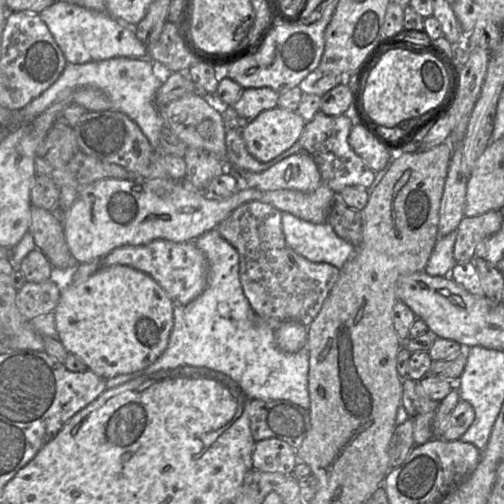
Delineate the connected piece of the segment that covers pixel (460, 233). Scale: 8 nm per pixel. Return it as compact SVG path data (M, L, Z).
M501 210L489 211L475 217L463 217L458 228L453 249L457 263L469 262L480 243L498 232L502 226Z

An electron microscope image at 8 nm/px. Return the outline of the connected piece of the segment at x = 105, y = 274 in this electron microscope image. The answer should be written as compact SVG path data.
M126 265L101 267L85 281L62 289L54 310L59 341L68 353L79 357L96 375L110 379L141 371L166 349L173 327L173 303L148 274Z

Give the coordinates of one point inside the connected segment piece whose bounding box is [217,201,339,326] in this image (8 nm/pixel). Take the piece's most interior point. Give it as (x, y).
(279, 284)

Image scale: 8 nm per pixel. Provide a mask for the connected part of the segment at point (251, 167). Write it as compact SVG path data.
M228 129L226 133L227 166L236 172L262 172L283 159L303 151L297 141L290 149L269 162L260 162L247 150L242 138L241 130Z

